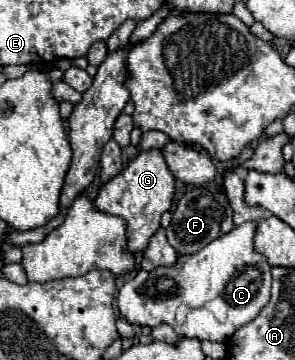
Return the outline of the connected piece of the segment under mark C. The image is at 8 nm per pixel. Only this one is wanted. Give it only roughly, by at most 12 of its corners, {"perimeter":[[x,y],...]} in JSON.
{"perimeter":[[245,222],[139,270],[117,308],[227,344],[271,298],[271,266]]}

